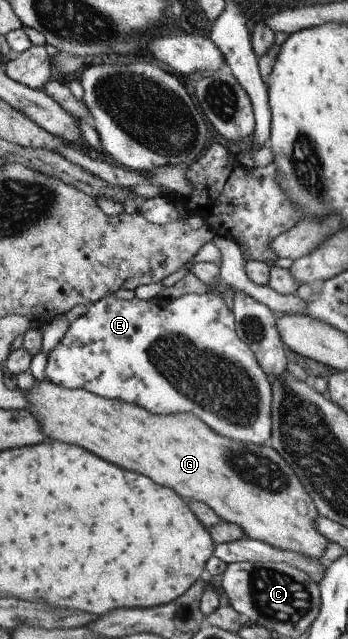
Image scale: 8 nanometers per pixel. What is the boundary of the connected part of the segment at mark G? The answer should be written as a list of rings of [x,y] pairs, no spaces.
[[[36,380],[33,389],[24,395],[29,401],[28,411],[35,415],[41,423],[41,431],[52,441],[80,446],[94,455],[101,455],[101,459],[109,459],[109,463],[141,471],[143,475],[149,475],[149,479],[157,479],[157,483],[165,483],[167,487],[177,487],[185,499],[204,502],[222,521],[243,529],[251,540],[267,543],[281,551],[295,551],[324,560],[325,549],[331,541],[315,529],[315,519],[319,517],[317,507],[289,463],[273,447],[225,439],[193,413],[157,415],[121,399],[105,399],[82,388],[68,389],[51,380]]]

